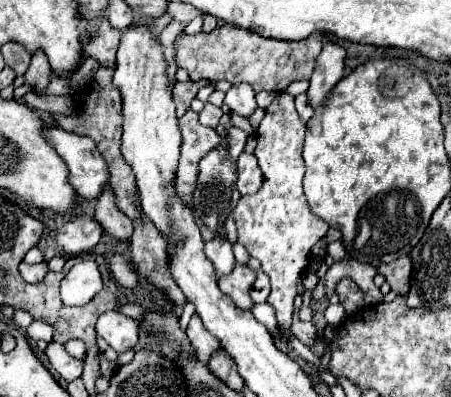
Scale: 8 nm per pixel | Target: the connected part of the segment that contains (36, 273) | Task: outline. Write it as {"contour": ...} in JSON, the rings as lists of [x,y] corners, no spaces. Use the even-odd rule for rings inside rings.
{"contour":[[[21,262],[21,266],[19,266],[19,272],[21,272],[23,280],[25,280],[25,282],[31,282],[31,284],[41,282],[41,280],[45,278],[47,270],[49,270],[49,268],[47,268],[45,262],[41,262],[41,264],[27,264],[27,262]]]}

